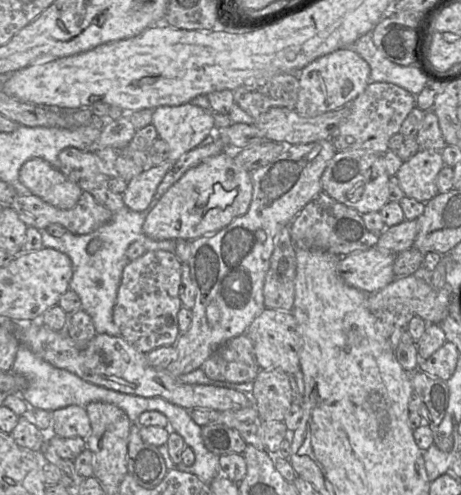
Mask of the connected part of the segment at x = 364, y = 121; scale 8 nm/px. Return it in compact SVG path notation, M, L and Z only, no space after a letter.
M370 82L366 89L349 102L350 114L333 131L329 140L335 151L367 151L385 154L391 136L400 132L406 117L416 106L416 96L407 90L385 82Z

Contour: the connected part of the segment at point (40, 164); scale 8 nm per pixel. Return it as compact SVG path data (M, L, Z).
M38 157L22 165L19 180L33 195L64 210L73 208L83 192L57 168Z

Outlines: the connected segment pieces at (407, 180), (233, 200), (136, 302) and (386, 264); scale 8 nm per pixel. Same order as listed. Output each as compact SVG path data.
M419 150L416 155L404 161L396 177L399 186L406 197L426 203L438 194L436 179L440 170L444 167L441 152Z
M233 149L225 150L186 171L147 215L143 232L154 240L188 241L210 231L218 232L248 211L252 191L251 173L235 163Z
M165 250L147 251L138 259L129 261L124 267L113 309L113 321L120 330L120 336L138 351L147 354L161 346L175 345L180 335L178 312L182 307L181 274L181 262L177 256Z
M371 247L340 257L337 271L347 285L366 294L372 294L395 279L393 272L395 255Z

